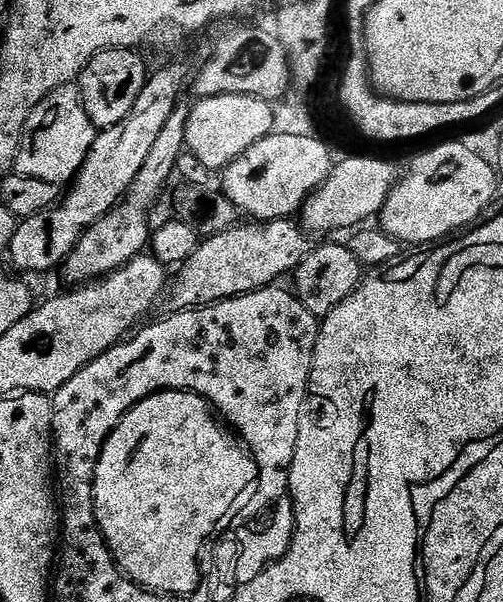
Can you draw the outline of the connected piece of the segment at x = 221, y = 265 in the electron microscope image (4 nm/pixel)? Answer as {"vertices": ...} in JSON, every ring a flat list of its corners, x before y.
{"vertices":[[298,220,247,224,251,225,240,223,221,235,200,240,197,251,178,266,179,278,174,278,169,289,172,310,198,309,274,286,278,277,294,274,313,248,312,238]]}

